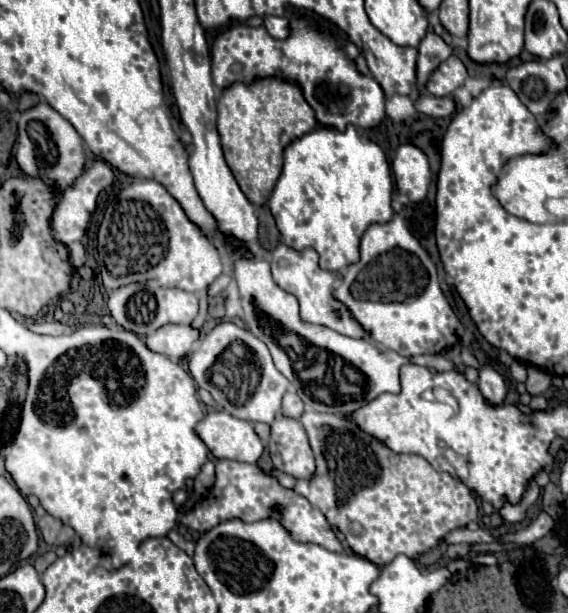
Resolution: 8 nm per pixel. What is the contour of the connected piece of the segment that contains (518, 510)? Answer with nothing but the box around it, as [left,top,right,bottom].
[498,489,532,523]

